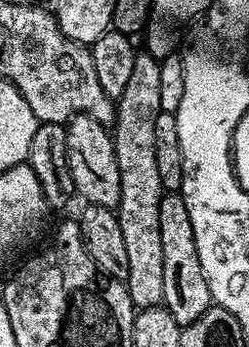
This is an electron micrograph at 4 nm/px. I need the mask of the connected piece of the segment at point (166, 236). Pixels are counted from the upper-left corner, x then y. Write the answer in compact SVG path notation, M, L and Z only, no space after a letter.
M166 191L160 199L160 243L164 247L164 308L178 325L196 323L204 311L212 308L212 302L208 279L204 279L204 267L200 267L196 251L196 235L192 235L192 219L188 219L188 207L181 192Z

